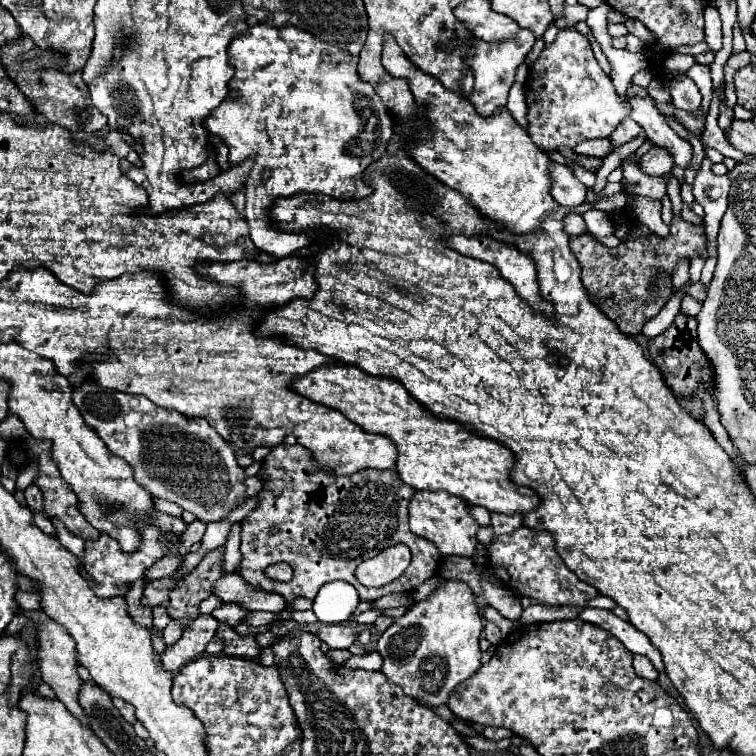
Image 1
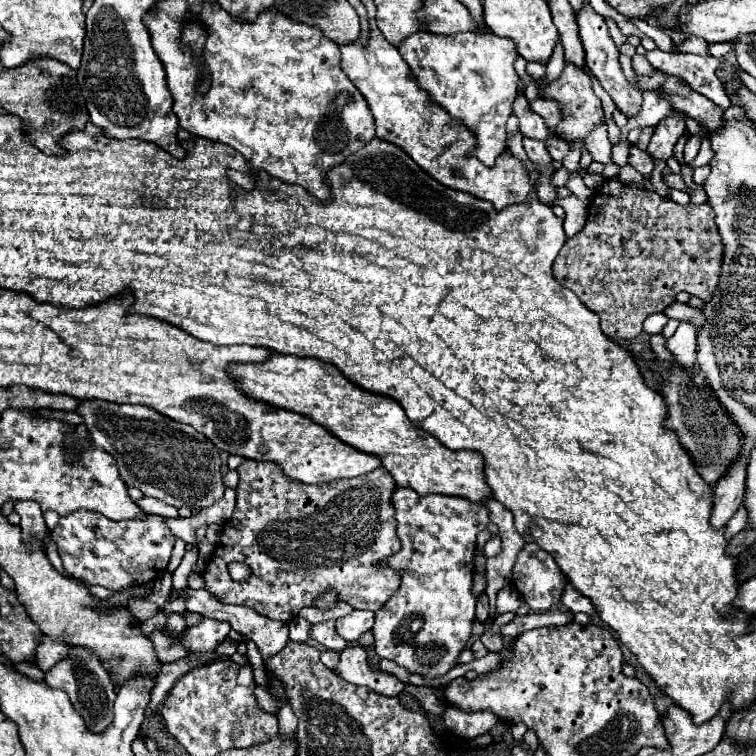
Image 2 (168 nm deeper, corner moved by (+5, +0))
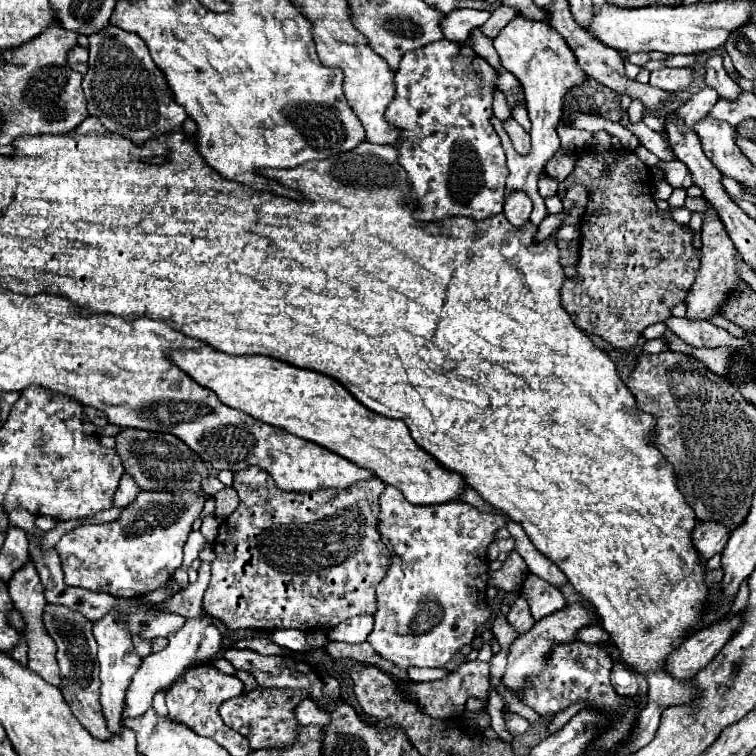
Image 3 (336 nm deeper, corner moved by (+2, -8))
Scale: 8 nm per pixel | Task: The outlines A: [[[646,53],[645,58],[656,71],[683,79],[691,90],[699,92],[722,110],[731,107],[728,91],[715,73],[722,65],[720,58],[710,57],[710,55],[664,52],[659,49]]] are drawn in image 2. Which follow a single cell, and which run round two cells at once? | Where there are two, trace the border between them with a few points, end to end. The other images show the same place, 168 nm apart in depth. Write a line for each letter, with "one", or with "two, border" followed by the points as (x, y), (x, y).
A: one

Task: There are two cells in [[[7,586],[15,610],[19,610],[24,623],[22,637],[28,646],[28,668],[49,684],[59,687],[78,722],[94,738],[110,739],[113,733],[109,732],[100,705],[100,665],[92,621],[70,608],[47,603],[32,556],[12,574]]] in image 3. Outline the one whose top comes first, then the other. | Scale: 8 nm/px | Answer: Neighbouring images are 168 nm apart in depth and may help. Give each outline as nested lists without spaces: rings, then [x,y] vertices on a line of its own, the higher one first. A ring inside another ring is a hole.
[[[30,556],[29,560],[24,565],[21,565],[18,570],[12,574],[10,581],[7,582],[10,598],[12,598],[15,610],[19,610],[24,629],[22,637],[28,646],[27,652],[27,666],[34,672],[41,676],[53,686],[60,687],[61,679],[59,673],[59,664],[57,664],[57,646],[54,639],[49,636],[48,630],[43,623],[44,610],[47,606],[47,600],[44,595],[44,587],[38,575],[38,569],[35,566],[33,557]]]
[[[47,603],[44,610],[43,623],[46,630],[48,630],[49,636],[56,642],[56,657],[61,679],[59,690],[62,692],[66,703],[68,703],[68,707],[76,716],[78,722],[94,738],[97,740],[110,739],[113,733],[109,732],[106,718],[104,718],[100,705],[100,665],[97,659],[97,643],[94,638],[92,621],[70,608]]]

